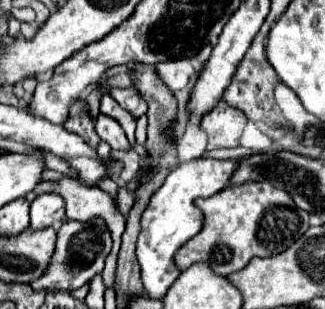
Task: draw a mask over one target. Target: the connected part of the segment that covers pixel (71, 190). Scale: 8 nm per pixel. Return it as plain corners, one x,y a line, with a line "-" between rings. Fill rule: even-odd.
62,176
60,180
42,180
40,186
36,186
36,190
32,190
32,194
28,194
26,200
32,202
36,196
46,194
46,192
54,192
54,194
60,194
60,196
64,198
64,202
66,202
66,216
68,216
70,220
86,222
86,220
96,218
96,216
100,216
100,218
106,220
106,224
108,224
108,228
110,228
110,232
112,232
114,246
112,246
112,252
110,252
108,258
106,258
106,268
104,268
102,276
104,276
104,284
106,284
106,286
114,286
114,270
116,270
116,258
118,258
118,250
120,250
120,236
122,236
122,230
126,228
126,220
124,220
124,216
118,214
118,210
114,208
112,196
110,196
108,192
100,190
100,188
92,188
92,186
84,186
84,184
80,186
78,180
72,180
72,178
68,178
68,176

